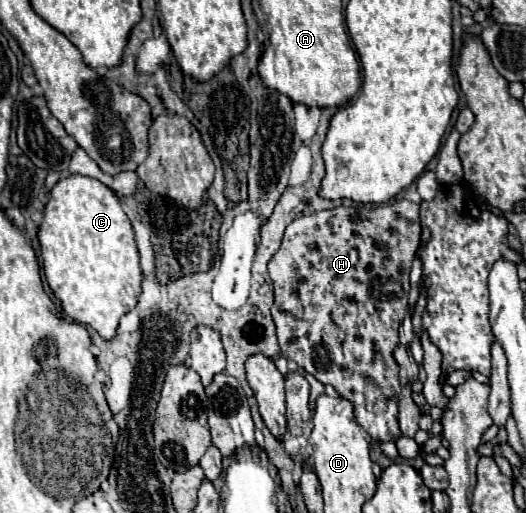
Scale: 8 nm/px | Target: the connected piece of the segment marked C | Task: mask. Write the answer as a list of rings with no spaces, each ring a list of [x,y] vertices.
[[[74,174],[58,180],[44,208],[44,220],[38,230],[38,244],[42,250],[46,282],[52,288],[54,296],[60,300],[66,318],[94,328],[104,340],[112,340],[116,336],[118,320],[136,306],[142,282],[140,254],[136,258],[132,224],[122,210],[118,196],[96,178]]]

